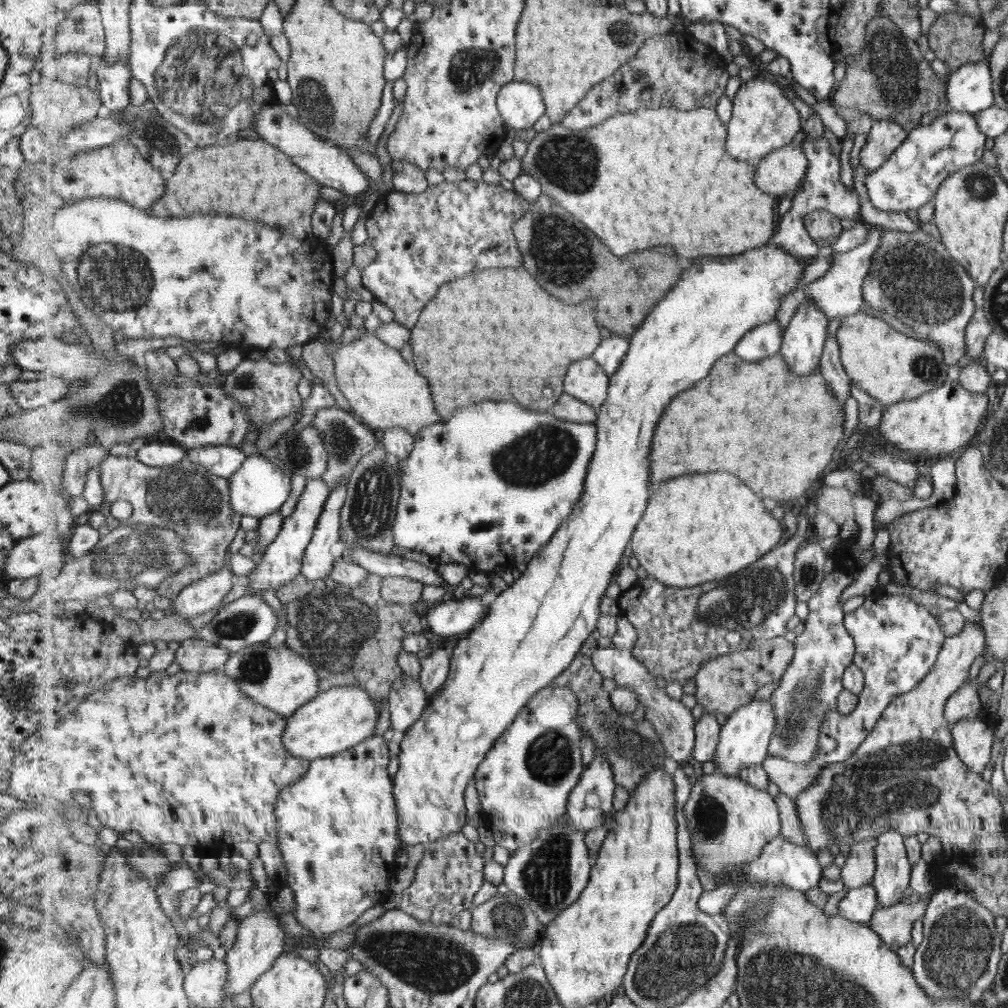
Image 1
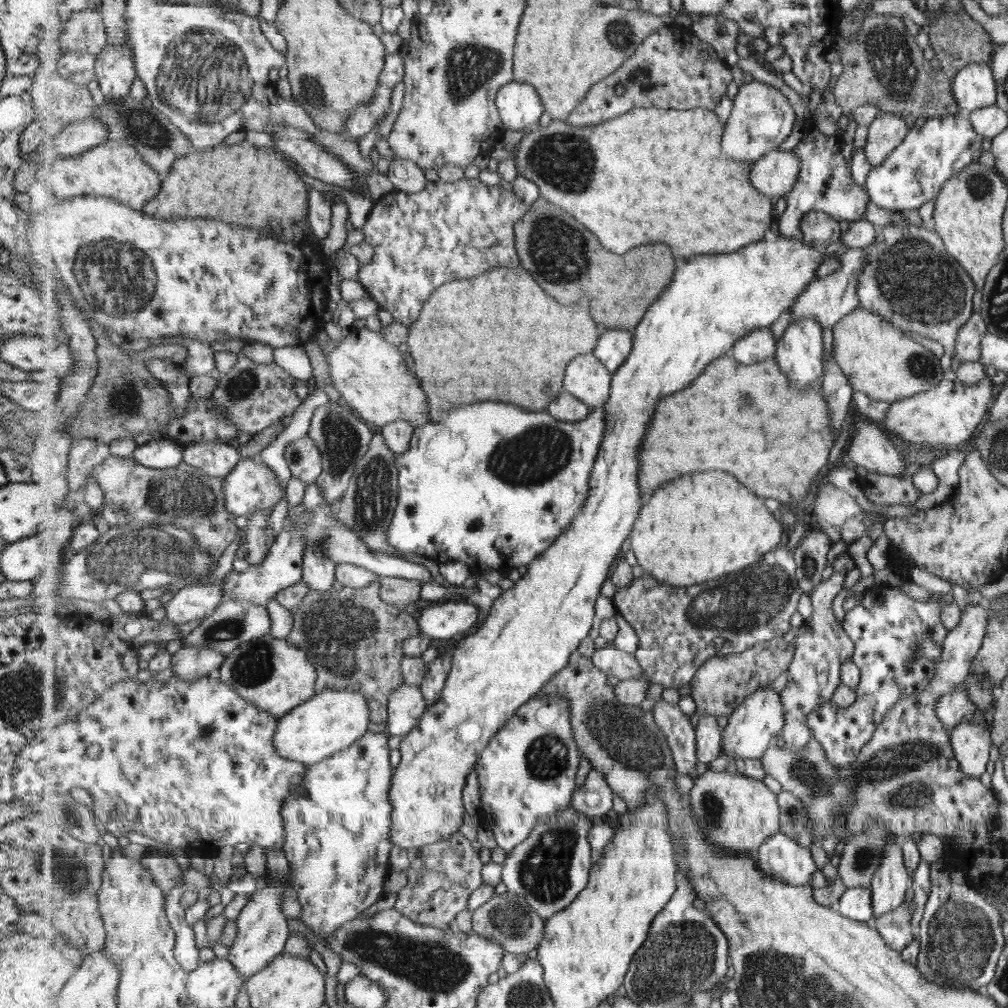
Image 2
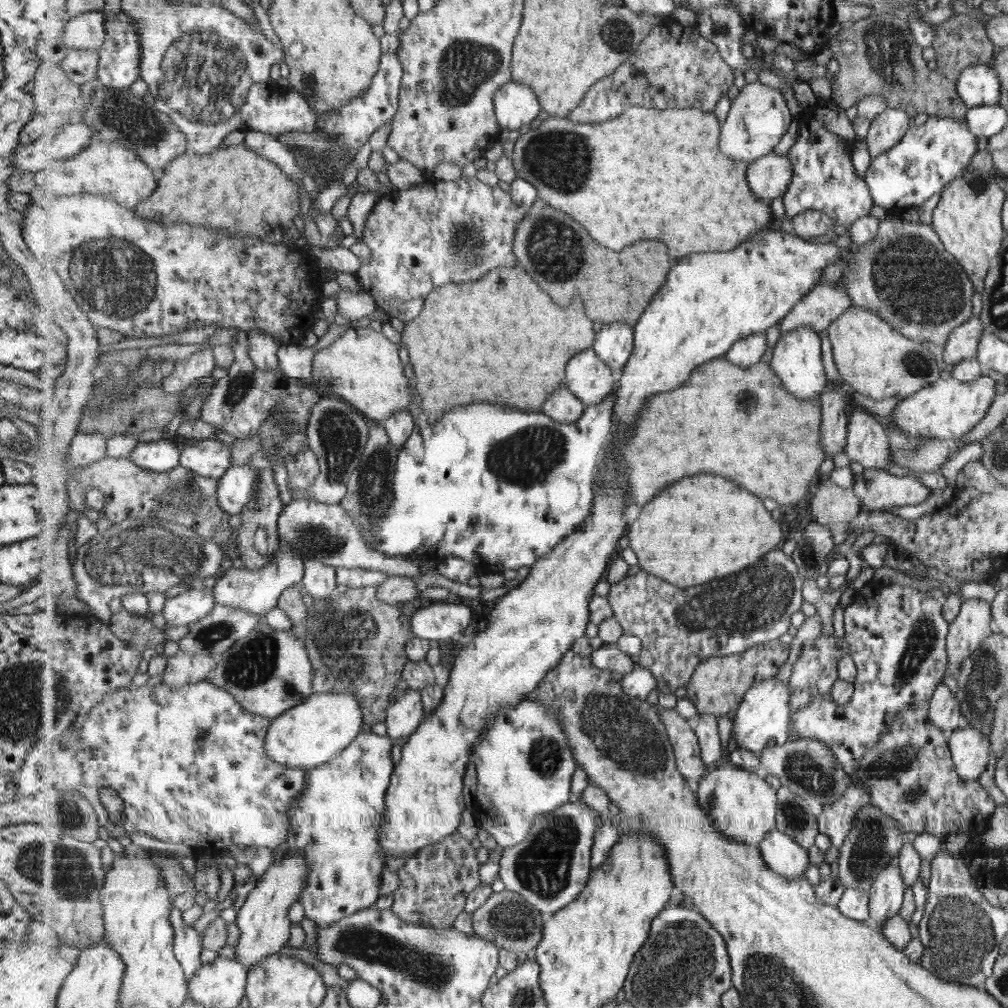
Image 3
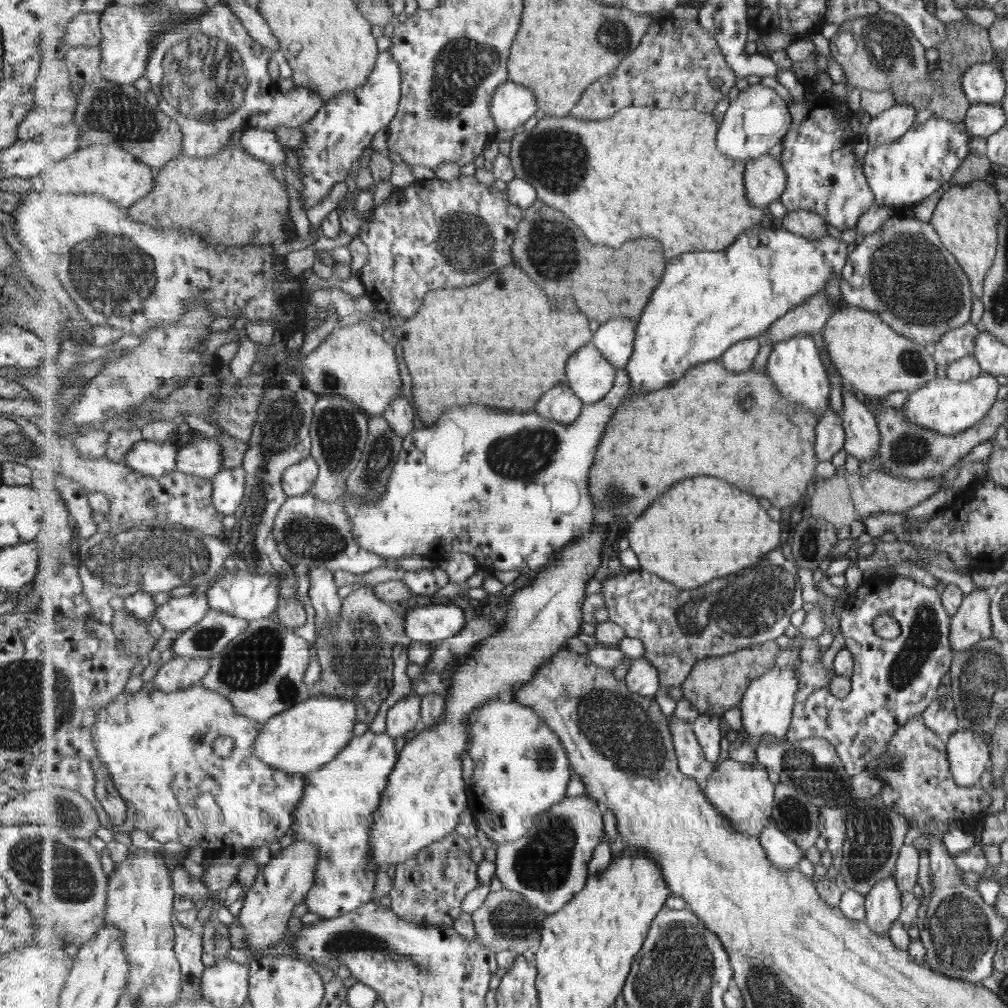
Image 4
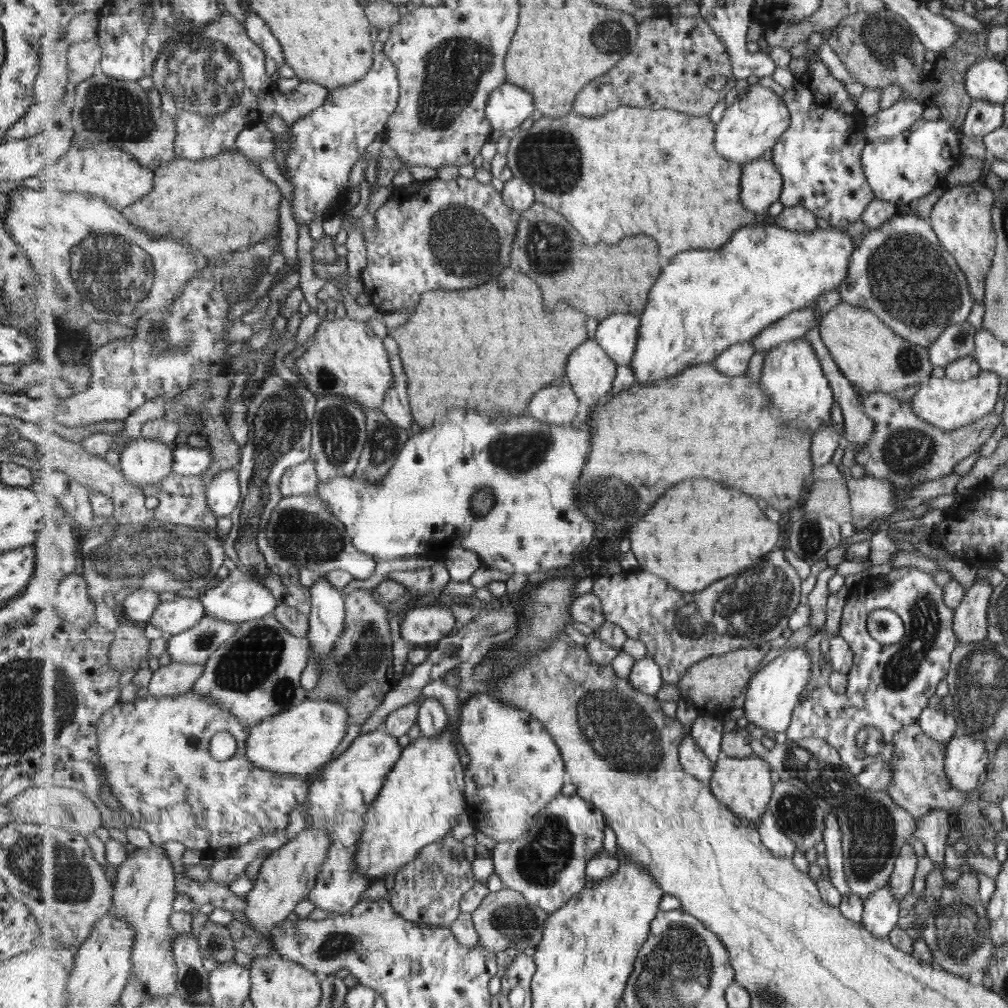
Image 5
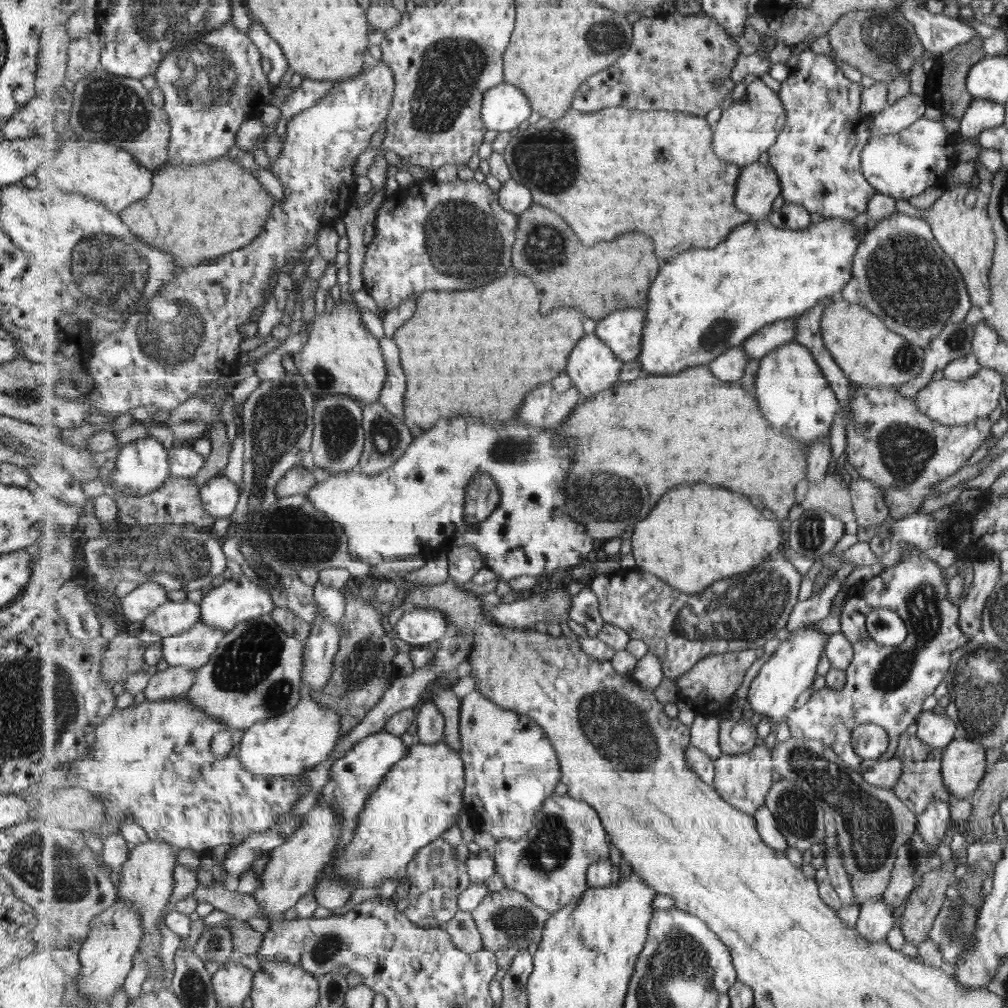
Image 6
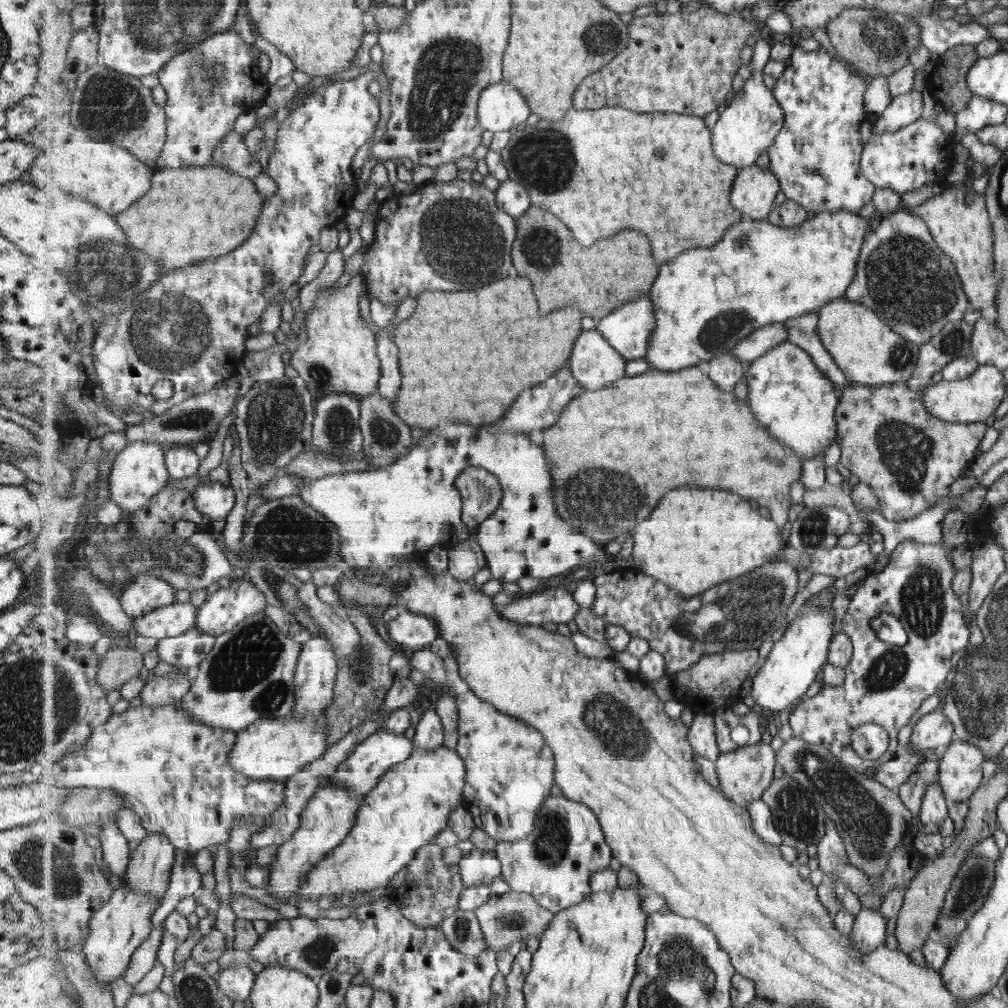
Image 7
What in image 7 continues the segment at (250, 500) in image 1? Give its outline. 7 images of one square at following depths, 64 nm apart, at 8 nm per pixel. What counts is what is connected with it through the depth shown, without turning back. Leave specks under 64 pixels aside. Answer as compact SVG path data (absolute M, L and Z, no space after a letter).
M207 480L193 492L194 502L208 518L225 520L235 508L235 492L225 484Z

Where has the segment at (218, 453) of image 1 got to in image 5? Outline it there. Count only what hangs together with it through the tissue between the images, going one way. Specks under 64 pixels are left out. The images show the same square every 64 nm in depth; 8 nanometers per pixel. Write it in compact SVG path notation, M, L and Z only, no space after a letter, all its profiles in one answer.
M210 444L207 447L175 447L174 472L179 475L201 475L213 462Z

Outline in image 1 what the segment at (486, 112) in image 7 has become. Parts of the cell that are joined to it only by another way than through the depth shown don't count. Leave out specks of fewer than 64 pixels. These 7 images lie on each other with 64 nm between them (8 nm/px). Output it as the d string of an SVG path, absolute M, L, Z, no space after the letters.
M515 80L501 89L498 109L510 132L522 131L531 129L546 114L546 102L537 85Z

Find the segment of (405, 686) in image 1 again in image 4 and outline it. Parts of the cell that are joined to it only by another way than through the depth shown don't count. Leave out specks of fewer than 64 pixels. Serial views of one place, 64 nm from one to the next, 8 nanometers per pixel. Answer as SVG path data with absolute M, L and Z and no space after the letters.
M414 693L389 708L386 733L391 738L404 738L411 730L419 729L422 720L422 698L418 693Z

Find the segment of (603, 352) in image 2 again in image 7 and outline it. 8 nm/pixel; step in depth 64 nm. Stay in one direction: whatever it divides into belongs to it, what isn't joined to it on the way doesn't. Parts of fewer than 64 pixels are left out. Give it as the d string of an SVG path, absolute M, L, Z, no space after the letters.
M650 294L639 295L634 301L613 309L597 323L596 329L628 361L645 359L657 327L655 307Z

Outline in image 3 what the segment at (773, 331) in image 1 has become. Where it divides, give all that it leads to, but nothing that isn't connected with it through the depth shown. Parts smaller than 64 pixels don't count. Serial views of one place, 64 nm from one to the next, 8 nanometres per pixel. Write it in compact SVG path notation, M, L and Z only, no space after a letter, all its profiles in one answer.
M760 333L736 342L725 357L729 362L747 368L761 362L767 352L772 352L767 334Z

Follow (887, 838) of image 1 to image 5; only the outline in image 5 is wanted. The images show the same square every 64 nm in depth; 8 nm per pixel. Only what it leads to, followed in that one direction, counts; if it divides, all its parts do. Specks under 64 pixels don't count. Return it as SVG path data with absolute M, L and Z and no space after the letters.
M887 885L877 892L871 893L864 901L862 923L874 936L887 938L897 922L897 898Z

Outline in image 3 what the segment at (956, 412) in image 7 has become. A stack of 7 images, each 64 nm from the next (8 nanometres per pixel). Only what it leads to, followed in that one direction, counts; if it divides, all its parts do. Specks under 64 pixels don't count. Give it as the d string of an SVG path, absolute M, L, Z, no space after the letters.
M983 373L980 377L963 382L953 377L940 379L917 393L900 399L890 413L891 420L904 432L912 437L943 439L956 441L966 436L985 416L995 396L993 380Z

